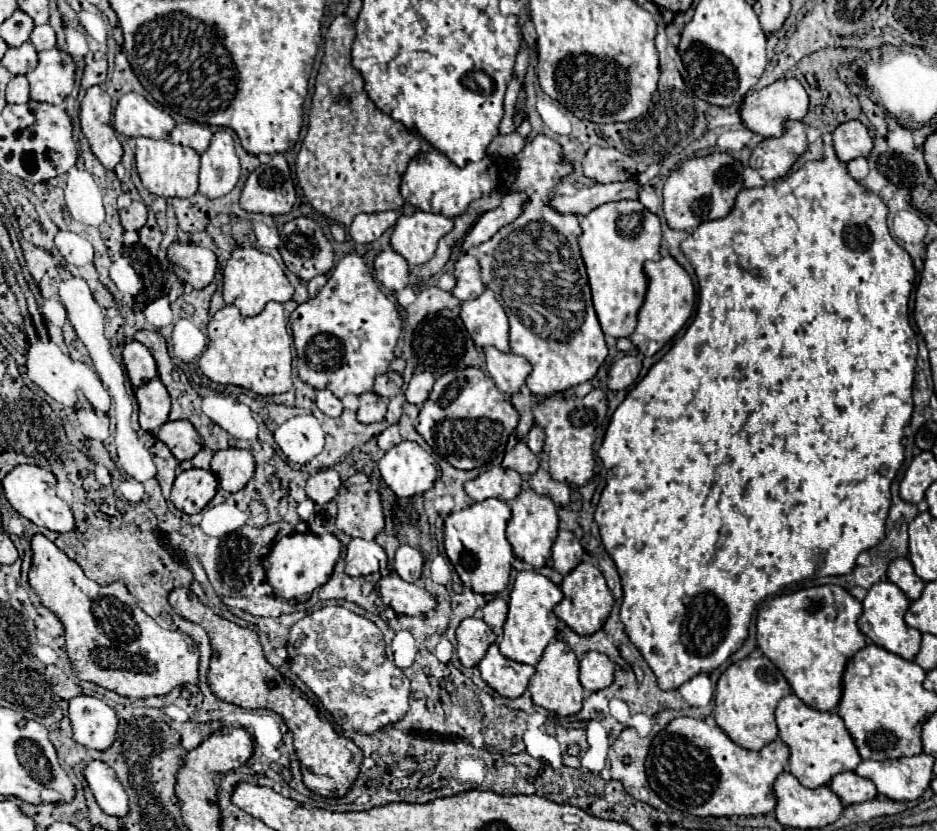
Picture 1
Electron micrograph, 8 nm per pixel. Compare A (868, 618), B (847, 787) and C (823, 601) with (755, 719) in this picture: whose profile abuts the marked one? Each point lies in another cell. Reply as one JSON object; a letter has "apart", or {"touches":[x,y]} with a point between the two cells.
{"A":"apart","B":"apart","C":{"touches":[780,671]}}

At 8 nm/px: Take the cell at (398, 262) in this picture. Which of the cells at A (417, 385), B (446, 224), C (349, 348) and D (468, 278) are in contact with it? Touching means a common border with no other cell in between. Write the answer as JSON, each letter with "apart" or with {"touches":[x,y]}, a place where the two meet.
{"A":"apart","B":{"touches":[400,255]},"C":{"touches":[374,279]},"D":"apart"}

